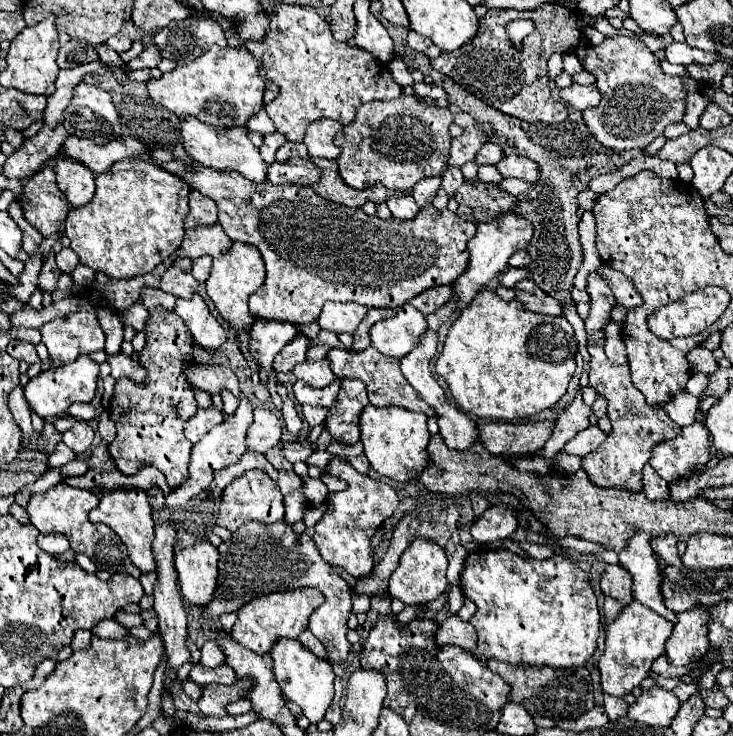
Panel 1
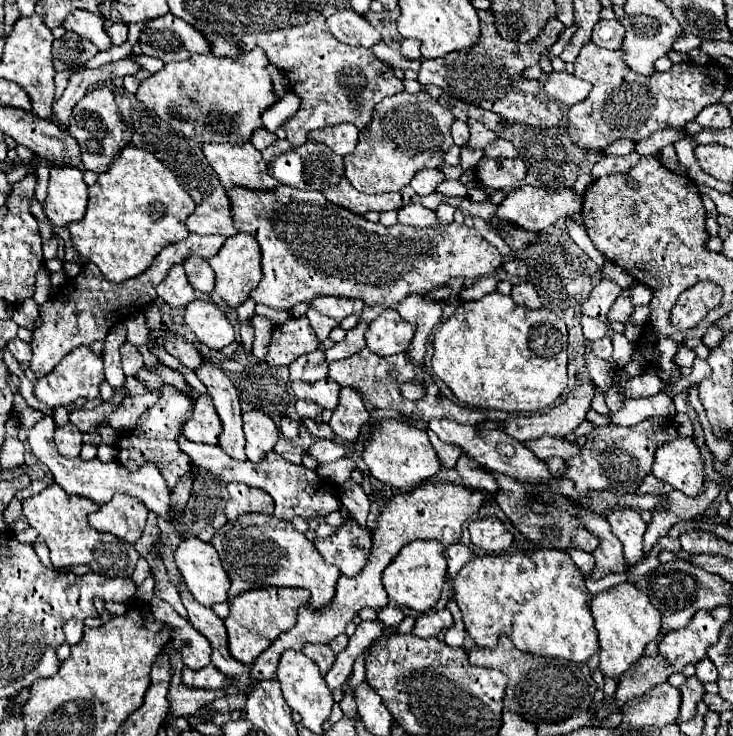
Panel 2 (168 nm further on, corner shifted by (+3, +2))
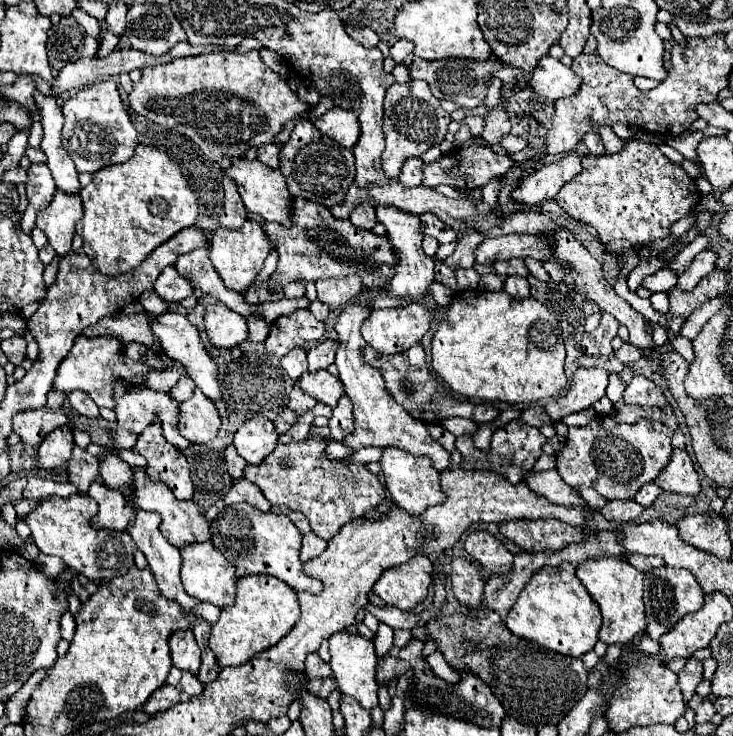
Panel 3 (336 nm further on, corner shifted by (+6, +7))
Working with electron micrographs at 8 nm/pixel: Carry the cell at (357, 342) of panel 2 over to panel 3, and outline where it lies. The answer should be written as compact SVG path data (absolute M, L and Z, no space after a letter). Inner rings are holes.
M321 340L317 342L311 350L309 350L309 372L315 372L315 370L321 370L321 368L327 368L335 362L335 352L339 348L339 340Z

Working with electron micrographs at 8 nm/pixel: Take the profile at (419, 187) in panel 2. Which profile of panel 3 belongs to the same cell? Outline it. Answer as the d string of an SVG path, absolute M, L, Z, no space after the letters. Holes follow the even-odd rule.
M413 158L405 162L405 168L401 168L401 176L399 182L403 186L419 186L423 182L423 160L421 158Z

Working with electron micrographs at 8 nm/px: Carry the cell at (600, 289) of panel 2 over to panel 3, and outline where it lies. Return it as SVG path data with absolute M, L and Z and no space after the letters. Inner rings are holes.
M601 310L601 322L599 322L599 326L591 334L583 336L583 340L581 340L583 352L589 354L589 356L613 354L611 340L617 334L617 328L619 328L619 322L609 312Z

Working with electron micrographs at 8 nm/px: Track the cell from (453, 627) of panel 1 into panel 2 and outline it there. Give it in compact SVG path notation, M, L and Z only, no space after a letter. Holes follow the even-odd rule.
M448 609L430 611L430 613L422 613L416 619L412 633L418 637L436 637L442 629L450 629L452 625L454 625L454 619L452 619Z

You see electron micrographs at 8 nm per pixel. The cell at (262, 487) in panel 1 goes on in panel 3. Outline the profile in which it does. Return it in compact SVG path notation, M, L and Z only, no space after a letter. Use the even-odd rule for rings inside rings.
M245 478L235 480L231 490L225 496L225 504L239 504L239 502L247 502L247 504L259 508L261 512L269 512L271 510L271 504L263 496L263 492L255 484L251 484L249 480L245 480Z

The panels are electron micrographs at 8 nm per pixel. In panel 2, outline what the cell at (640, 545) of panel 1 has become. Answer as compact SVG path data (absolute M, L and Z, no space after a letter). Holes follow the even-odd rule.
M614 511L608 515L608 523L612 527L612 533L620 539L624 545L624 559L634 565L642 557L642 535L646 529L646 523L642 521L640 513L630 511Z

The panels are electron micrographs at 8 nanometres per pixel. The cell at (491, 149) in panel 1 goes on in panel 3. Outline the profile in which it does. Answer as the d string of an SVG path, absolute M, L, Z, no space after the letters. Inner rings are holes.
M507 134L507 136L503 136L501 138L501 146L505 148L505 152L507 154L517 154L517 152L521 152L525 146L527 146L527 140L523 140L523 138L517 138L517 136L513 136L513 134Z

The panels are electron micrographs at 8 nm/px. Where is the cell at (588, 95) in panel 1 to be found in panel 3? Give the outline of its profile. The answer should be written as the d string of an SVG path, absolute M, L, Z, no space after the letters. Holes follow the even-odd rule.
M547 54L539 60L537 72L533 74L529 84L539 98L555 102L559 98L573 96L581 86L581 78L575 76L571 68L563 66L559 60Z

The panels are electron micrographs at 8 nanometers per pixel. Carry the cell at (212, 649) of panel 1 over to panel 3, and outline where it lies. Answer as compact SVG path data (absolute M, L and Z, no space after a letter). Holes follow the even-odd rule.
M177 630L169 638L171 658L173 664L181 670L197 672L201 664L201 648L197 646L197 640L191 630Z

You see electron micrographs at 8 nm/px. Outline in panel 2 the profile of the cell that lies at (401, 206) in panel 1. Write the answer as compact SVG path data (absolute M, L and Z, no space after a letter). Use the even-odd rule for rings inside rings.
M418 203L404 205L404 209L398 211L398 219L402 225L410 225L416 229L428 229L428 227L436 225L436 213Z

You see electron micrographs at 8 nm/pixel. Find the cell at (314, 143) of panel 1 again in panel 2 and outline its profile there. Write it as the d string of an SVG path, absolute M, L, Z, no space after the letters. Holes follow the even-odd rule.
M342 123L342 125L326 127L322 131L312 131L308 139L326 143L338 155L350 155L358 145L358 135L360 131L352 123Z

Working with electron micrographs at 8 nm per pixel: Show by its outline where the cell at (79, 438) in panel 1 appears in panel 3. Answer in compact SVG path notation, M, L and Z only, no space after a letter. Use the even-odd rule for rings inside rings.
M67 424L61 426L61 428L55 428L51 434L47 434L43 444L37 448L39 466L51 470L55 466L65 464L71 456L73 446L75 446L75 440L73 440L71 428Z

